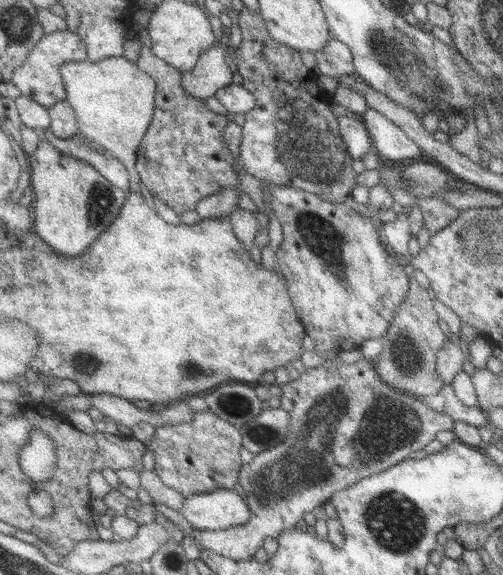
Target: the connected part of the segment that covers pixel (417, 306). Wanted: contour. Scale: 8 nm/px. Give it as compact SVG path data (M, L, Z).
M411 278L408 296L400 305L392 326L380 338L382 351L374 359L376 370L385 383L403 394L411 396L437 394L443 383L435 371L436 353L445 341L447 337L439 329L439 320L433 311L426 289L421 288L421 284L417 284L417 280Z

